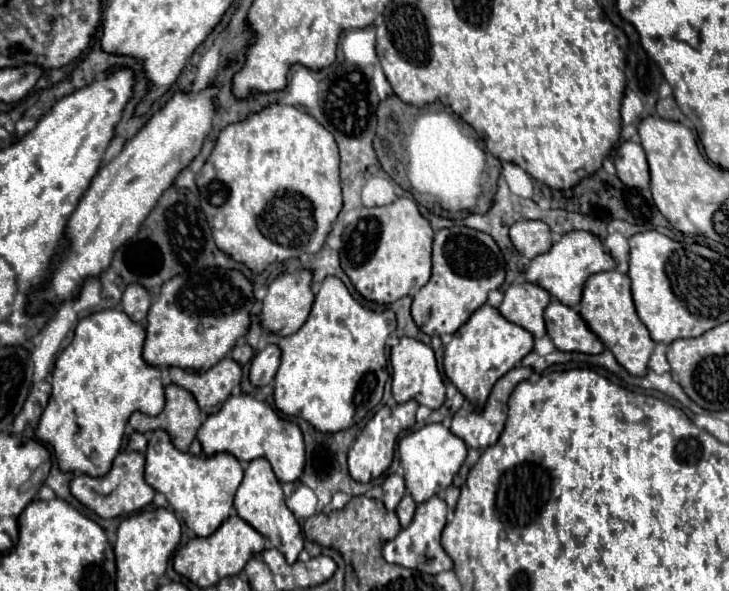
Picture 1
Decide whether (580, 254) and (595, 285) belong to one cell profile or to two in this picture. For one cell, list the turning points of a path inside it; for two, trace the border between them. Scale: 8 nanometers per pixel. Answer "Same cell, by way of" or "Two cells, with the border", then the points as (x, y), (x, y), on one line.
Two cells, with the border (578, 310), (582, 299), (583, 287), (586, 283), (586, 280), (591, 275), (597, 274), (598, 272), (605, 272), (614, 269)

